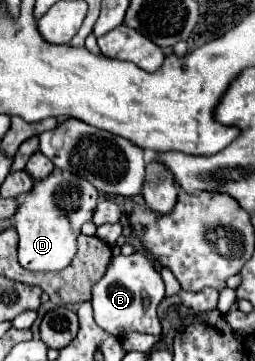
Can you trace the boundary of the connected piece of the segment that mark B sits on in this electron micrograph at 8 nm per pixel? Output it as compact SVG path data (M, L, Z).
M132 253L130 257L112 257L106 275L92 289L92 307L96 323L112 333L126 335L130 331L162 337L162 327L156 319L156 307L164 297L164 281L144 253Z

